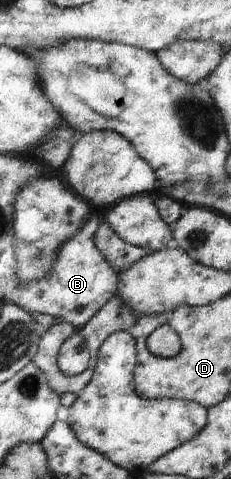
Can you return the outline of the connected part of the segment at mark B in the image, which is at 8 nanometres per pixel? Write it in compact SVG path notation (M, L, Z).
M93 210L92 216L80 230L60 247L55 265L46 278L25 285L19 284L19 301L16 305L29 313L40 312L51 315L54 319L62 318L65 323L70 323L77 329L98 314L116 294L118 284L118 273L94 244L94 235L101 222L101 213Z

